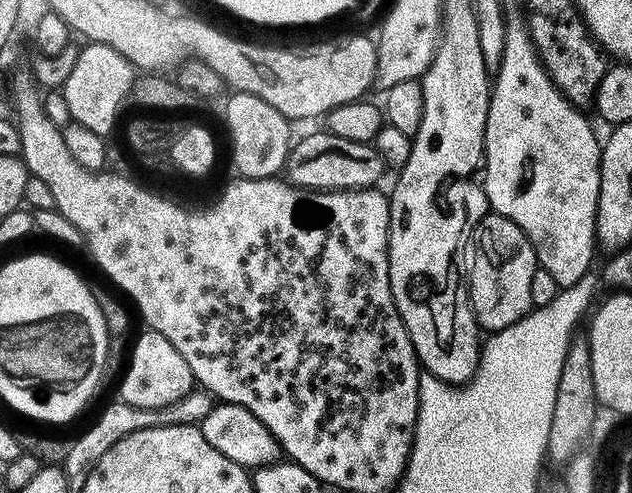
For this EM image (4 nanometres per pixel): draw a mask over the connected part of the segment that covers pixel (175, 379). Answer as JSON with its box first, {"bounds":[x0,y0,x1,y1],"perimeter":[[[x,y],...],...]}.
{"bounds":[120,329,195,411],"perimeter":[[[150,329],[138,337],[132,344],[129,358],[122,374],[120,400],[134,408],[147,408],[153,411],[175,404],[194,390],[195,382],[192,370],[186,364],[184,357],[161,333]]]}

